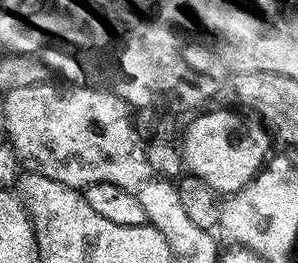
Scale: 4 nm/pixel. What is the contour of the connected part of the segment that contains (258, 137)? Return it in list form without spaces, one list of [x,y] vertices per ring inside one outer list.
[[[211,110],[196,114],[196,119],[188,127],[186,125],[181,137],[183,163],[190,174],[201,177],[201,181],[213,185],[220,196],[226,197],[249,185],[263,170],[272,154],[271,139],[261,128],[251,127],[236,143],[231,143],[231,111]]]

